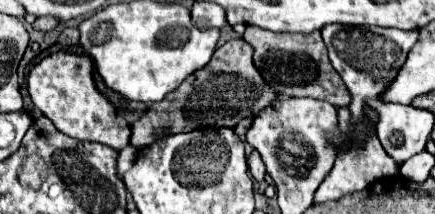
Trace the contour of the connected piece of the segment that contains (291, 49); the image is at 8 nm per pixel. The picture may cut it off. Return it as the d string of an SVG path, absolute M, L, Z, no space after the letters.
M246 26L246 32L242 38L254 46L254 64L260 70L262 78L278 94L318 98L318 100L330 102L336 108L348 104L348 100L350 100L348 88L340 80L340 74L332 68L320 32L276 34L276 32L256 28L256 26Z

